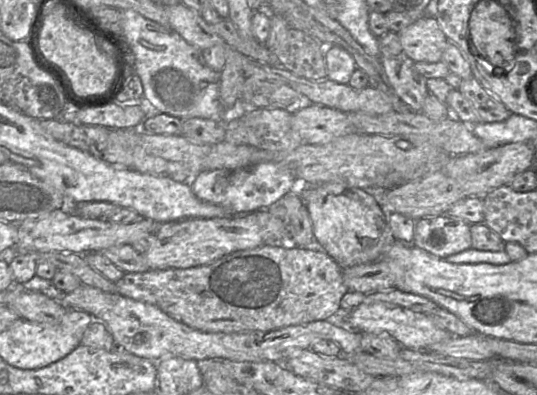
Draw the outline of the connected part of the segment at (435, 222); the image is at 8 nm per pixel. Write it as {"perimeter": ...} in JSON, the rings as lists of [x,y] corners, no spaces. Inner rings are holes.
{"perimeter":[[[447,214],[416,220],[411,244],[446,258],[472,247],[470,224]]]}

